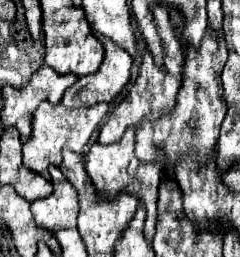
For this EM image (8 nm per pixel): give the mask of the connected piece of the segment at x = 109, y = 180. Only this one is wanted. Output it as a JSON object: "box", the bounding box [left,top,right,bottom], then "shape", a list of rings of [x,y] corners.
{"box":[86,128,162,240],"shape":[[[130,128],[130,132],[126,132],[126,136],[122,136],[122,140],[118,144],[102,146],[96,142],[90,148],[90,154],[86,160],[86,170],[88,170],[102,200],[116,198],[116,194],[120,190],[128,190],[146,206],[148,218],[146,218],[144,236],[146,236],[146,240],[152,240],[154,224],[156,224],[156,200],[158,200],[158,184],[160,184],[160,174],[162,174],[162,160],[142,162],[136,158],[136,154],[134,154],[134,130]]]}

